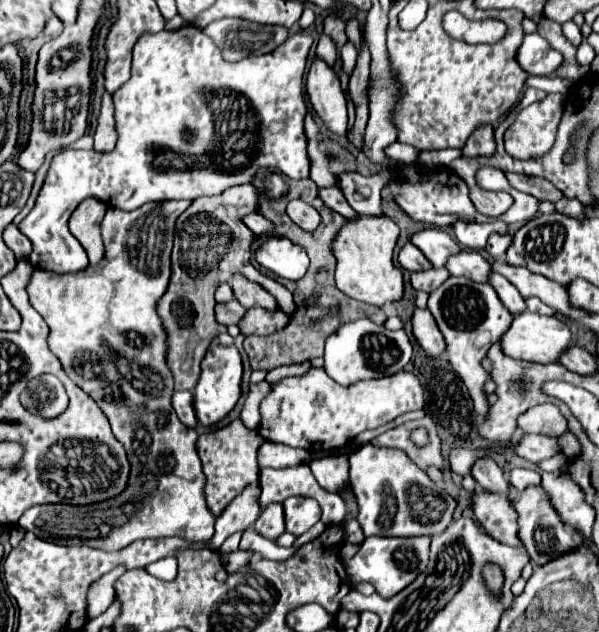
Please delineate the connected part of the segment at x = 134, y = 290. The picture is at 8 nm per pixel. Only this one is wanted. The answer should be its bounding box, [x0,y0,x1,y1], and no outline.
[18,201,216,551]

